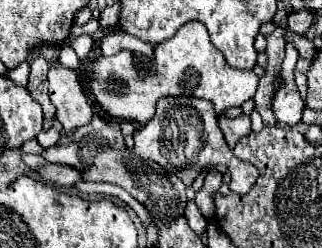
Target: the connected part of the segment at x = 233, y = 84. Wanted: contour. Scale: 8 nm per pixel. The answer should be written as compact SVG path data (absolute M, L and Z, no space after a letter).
M190 21L190 23L182 25L182 29L178 29L178 33L172 39L154 45L154 55L150 61L144 61L134 51L120 51L112 57L100 55L92 63L92 69L86 73L86 89L92 93L94 101L100 105L100 109L104 113L108 113L112 119L118 119L118 121L132 121L132 123L136 121L136 123L144 123L144 125L154 117L156 103L160 97L184 95L184 97L206 99L206 101L214 103L216 115L222 115L228 107L238 107L238 105L246 103L248 99L252 99L256 93L256 87L258 87L258 75L254 71L232 69L224 61L222 53L212 45L206 27L198 21Z

